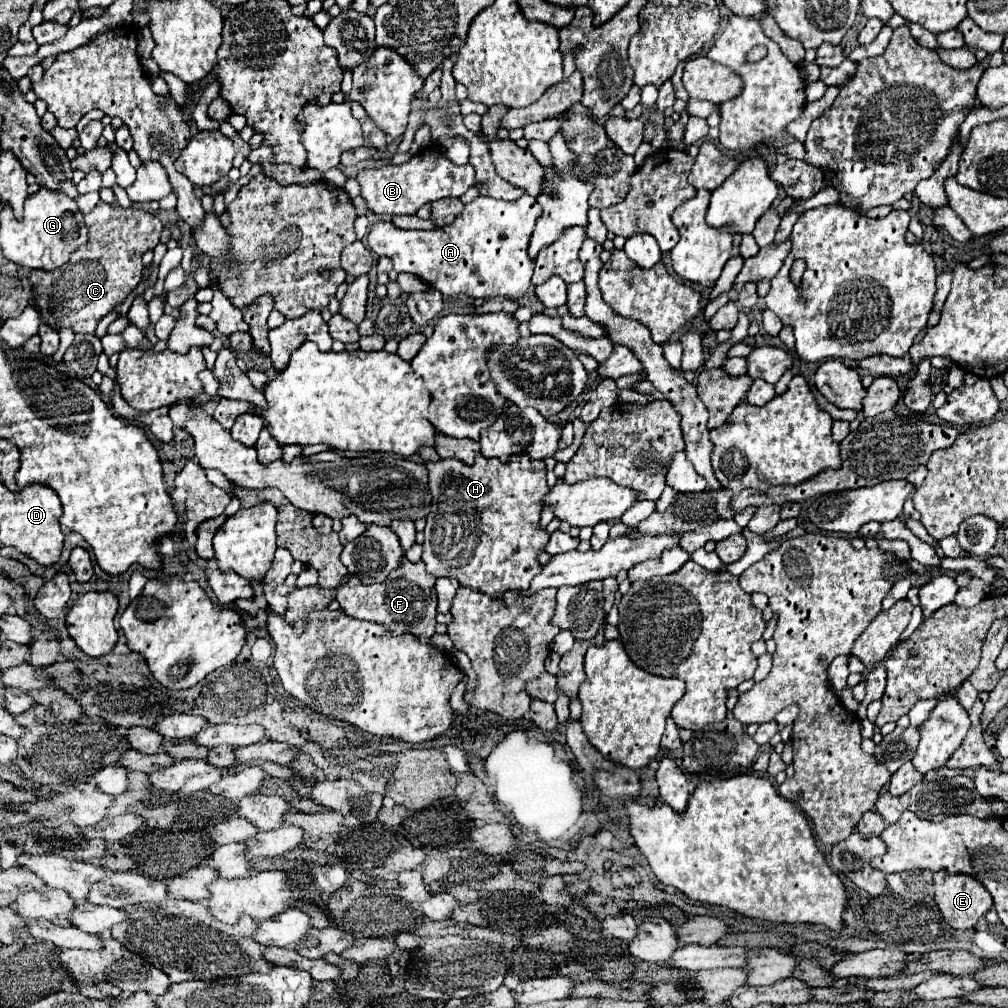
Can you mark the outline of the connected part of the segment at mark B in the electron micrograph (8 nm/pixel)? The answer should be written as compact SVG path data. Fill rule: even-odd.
M429 149L415 155L409 163L403 165L385 165L379 169L363 169L357 175L361 185L361 197L367 203L367 209L377 215L415 215L425 203L433 203L443 197L461 197L467 189L475 185L475 171L471 165L457 167L451 163L439 149Z

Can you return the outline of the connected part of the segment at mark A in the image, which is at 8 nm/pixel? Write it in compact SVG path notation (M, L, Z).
M523 195L517 201L497 201L491 197L477 197L473 203L465 205L463 213L445 227L437 227L433 231L403 231L397 229L393 223L379 221L371 227L367 245L373 253L379 257L389 257L393 261L393 267L397 273L411 273L423 279L425 283L433 285L437 291L443 295L469 295L469 297L479 297L479 299L491 299L491 297L511 297L519 299L527 293L531 285L531 275L533 275L533 261L527 255L527 245L529 245L529 235L533 233L535 221L541 215L539 203Z

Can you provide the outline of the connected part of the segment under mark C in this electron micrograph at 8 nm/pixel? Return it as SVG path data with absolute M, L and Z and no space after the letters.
M99 201L97 207L85 215L89 239L81 245L57 271L31 271L29 283L33 287L33 301L41 315L41 323L55 331L69 327L73 333L95 333L97 323L139 285L143 275L141 255L155 249L163 225L145 209L113 209Z

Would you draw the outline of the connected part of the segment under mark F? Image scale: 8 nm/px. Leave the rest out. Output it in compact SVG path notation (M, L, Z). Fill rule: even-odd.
M403 559L403 565L397 571L391 571L387 581L375 585L363 585L357 577L337 587L337 601L341 609L353 619L365 619L375 623L385 623L393 633L411 633L421 643L429 643L435 633L437 617L437 595L435 595L435 577L425 571L425 563L409 563Z

